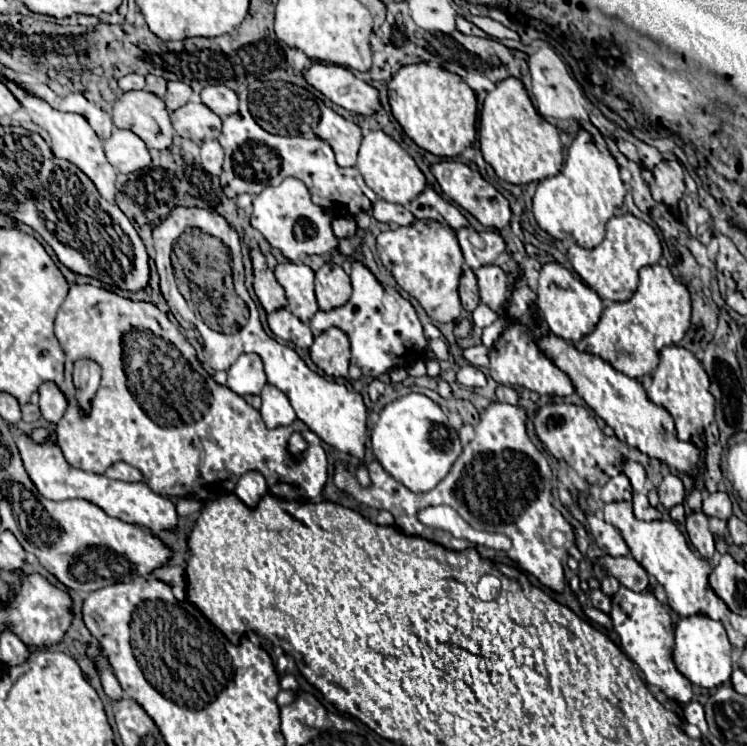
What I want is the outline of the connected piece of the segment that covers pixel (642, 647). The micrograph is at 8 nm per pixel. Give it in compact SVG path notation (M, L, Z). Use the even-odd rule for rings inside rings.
M625 586L611 598L611 620L617 636L621 638L621 648L639 666L647 684L657 686L669 700L687 704L693 696L691 682L677 670L671 650L673 650L673 624L667 608L653 596L653 592L633 592Z

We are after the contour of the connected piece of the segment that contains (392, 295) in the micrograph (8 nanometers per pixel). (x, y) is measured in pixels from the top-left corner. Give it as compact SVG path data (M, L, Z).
M363 262L353 264L351 286L353 294L345 306L331 312L319 310L309 320L313 336L319 336L333 326L343 330L351 342L351 364L355 364L367 378L381 378L391 368L405 368L411 362L421 360L427 352L427 338L411 302L395 288L383 288Z

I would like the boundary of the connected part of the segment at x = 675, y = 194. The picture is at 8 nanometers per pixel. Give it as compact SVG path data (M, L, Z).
M663 160L653 170L651 194L655 202L663 202L669 208L675 208L685 192L683 182L683 168L677 160Z

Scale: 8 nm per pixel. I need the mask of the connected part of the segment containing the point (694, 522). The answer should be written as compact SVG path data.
M693 512L687 516L687 536L691 540L691 544L697 548L697 552L703 558L711 558L715 552L715 542L713 542L713 534L709 532L709 524L707 524L707 516L703 512Z

